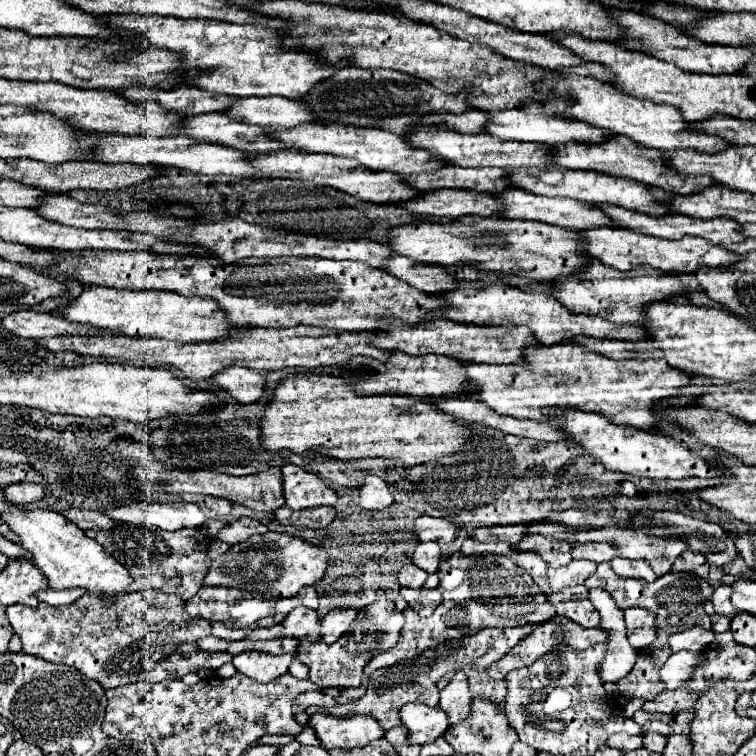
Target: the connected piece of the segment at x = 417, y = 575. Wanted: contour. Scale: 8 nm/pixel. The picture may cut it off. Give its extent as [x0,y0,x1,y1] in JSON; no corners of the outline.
[398,565,428,589]

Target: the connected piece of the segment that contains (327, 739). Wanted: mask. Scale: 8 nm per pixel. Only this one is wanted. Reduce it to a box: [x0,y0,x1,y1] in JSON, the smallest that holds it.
[308,713,386,749]

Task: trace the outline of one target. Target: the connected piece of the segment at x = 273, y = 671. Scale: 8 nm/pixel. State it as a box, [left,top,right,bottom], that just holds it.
[234,651,292,683]

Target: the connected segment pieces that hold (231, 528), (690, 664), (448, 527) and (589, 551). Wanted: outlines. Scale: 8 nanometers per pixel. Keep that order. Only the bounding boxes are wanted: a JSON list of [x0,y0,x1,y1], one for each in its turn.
[[216,517,268,543],[660,651,704,689],[412,515,460,543],[572,543,618,563]]

